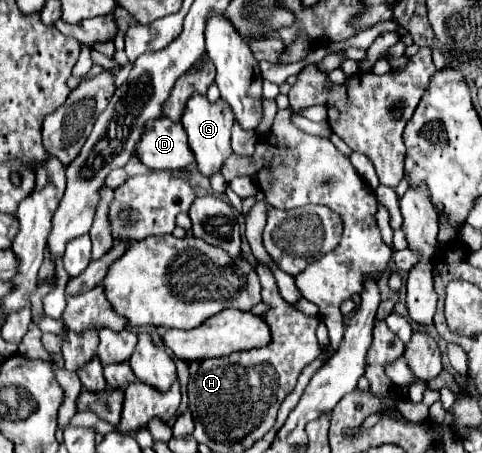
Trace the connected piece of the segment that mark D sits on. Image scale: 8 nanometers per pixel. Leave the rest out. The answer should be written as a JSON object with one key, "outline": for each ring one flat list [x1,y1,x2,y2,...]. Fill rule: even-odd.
{"outline":[[158,118,146,126,136,154,150,170,180,170,194,164,184,126,168,118]]}

